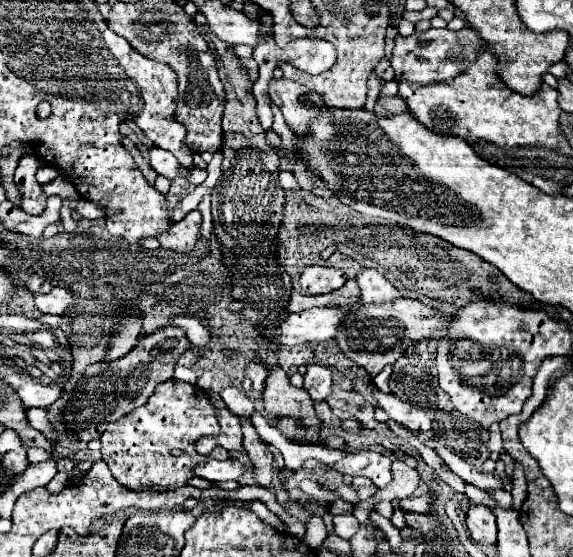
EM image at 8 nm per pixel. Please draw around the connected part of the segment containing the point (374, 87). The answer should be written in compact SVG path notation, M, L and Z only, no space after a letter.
M373 73L373 75L369 77L369 95L367 95L367 105L365 105L367 111L373 111L373 105L375 105L375 101L377 101L377 97L379 97L381 85L383 85L383 81L379 81L377 75Z

